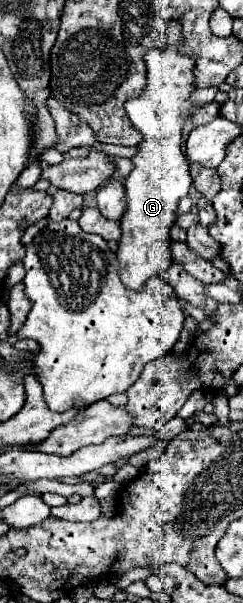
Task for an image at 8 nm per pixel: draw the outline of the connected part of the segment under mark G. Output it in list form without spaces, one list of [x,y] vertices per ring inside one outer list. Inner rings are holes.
[[[170,22],[168,26],[168,44],[164,50],[152,48],[146,54],[146,64],[148,64],[148,86],[146,90],[138,96],[126,102],[126,112],[134,124],[134,128],[144,136],[140,142],[140,152],[138,156],[132,158],[134,162],[134,170],[130,172],[130,176],[124,180],[124,188],[126,188],[126,198],[128,198],[128,208],[126,214],[120,222],[122,228],[122,238],[120,238],[120,246],[116,252],[118,258],[118,274],[122,284],[128,290],[142,290],[146,286],[146,280],[150,276],[162,274],[170,268],[172,264],[172,254],[170,254],[170,228],[176,220],[176,208],[178,202],[190,194],[192,188],[192,178],[188,172],[188,160],[182,152],[182,124],[184,124],[184,116],[190,110],[190,96],[196,90],[194,86],[194,60],[188,56],[178,54],[178,44],[182,44],[182,34],[180,34],[180,22]]]

